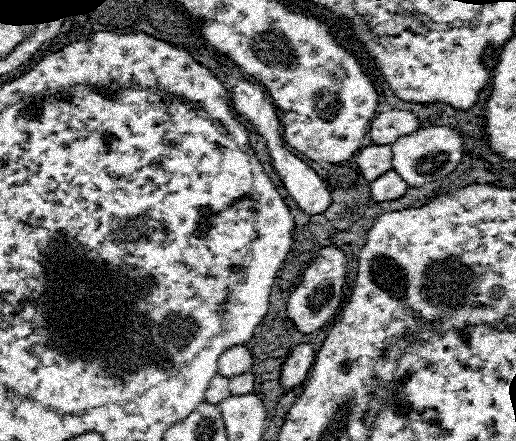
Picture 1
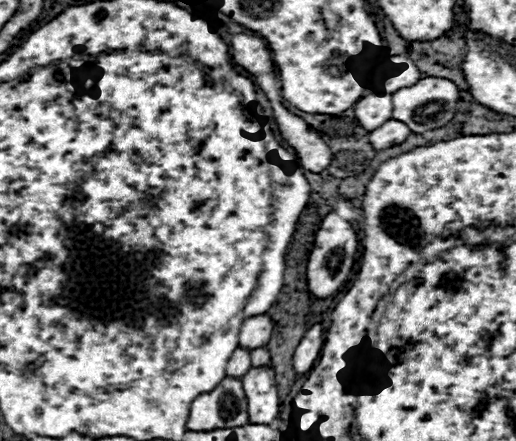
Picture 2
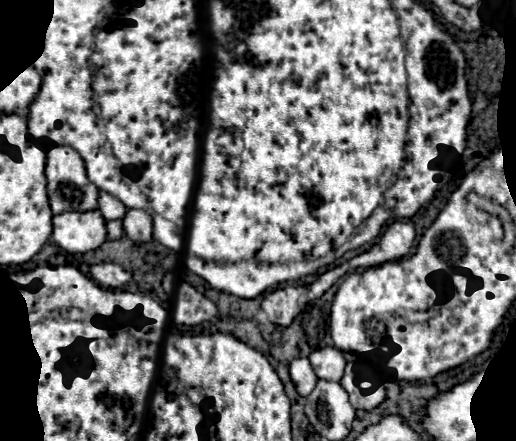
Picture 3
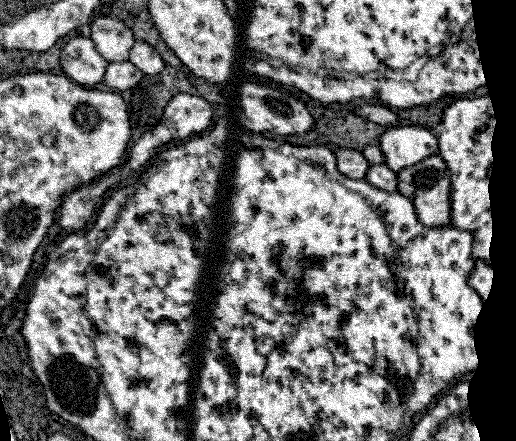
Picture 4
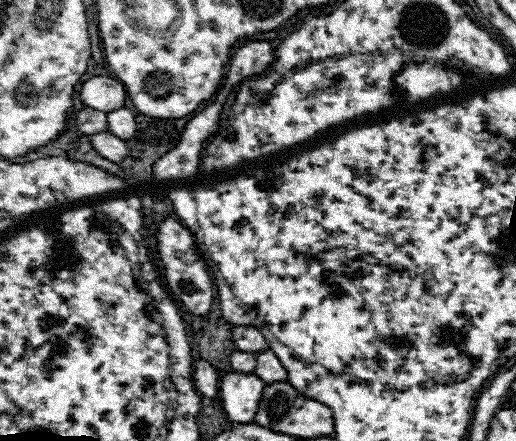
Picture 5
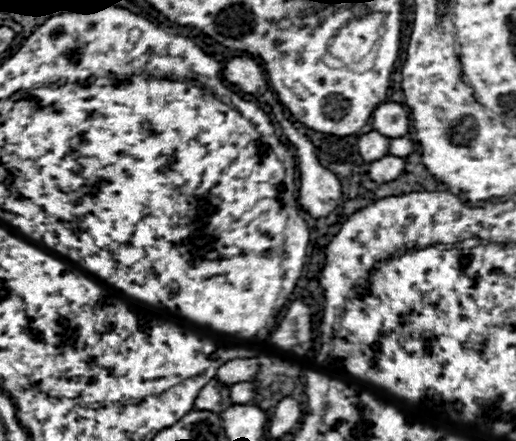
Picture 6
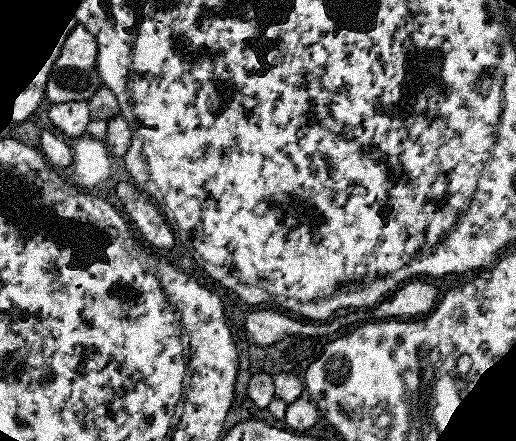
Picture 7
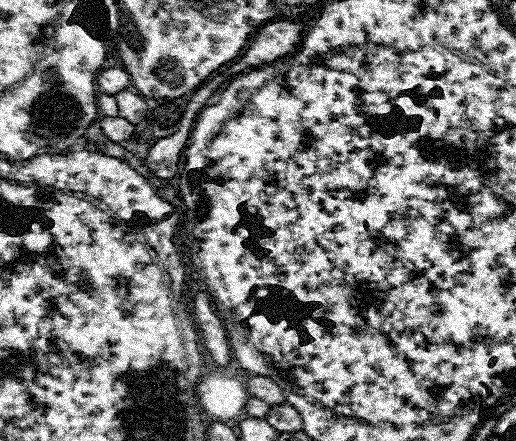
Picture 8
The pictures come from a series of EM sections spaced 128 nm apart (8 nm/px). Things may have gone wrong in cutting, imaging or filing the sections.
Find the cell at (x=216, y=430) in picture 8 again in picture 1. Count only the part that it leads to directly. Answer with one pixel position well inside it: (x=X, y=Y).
(x=294, y=371)

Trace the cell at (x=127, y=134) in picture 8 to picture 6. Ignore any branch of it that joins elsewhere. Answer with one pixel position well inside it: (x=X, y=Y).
(x=383, y=171)

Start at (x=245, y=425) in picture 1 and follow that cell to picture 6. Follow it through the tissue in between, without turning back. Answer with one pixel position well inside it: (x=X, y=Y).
(x=245, y=425)

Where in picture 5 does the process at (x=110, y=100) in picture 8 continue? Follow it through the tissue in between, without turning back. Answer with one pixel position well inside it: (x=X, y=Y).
(x=88, y=120)

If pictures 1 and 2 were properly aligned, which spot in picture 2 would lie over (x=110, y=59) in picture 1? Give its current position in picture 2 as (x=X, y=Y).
(x=106, y=32)

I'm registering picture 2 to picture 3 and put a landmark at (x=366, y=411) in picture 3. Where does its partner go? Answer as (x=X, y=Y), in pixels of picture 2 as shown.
(x=420, y=68)

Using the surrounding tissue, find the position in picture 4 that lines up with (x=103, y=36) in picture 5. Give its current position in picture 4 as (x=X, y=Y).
(x=24, y=76)

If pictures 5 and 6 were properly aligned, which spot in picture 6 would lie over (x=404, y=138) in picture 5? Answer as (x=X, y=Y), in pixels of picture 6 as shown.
(x=66, y=207)

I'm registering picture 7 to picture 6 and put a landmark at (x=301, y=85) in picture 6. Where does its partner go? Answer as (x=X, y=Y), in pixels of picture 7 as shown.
(x=369, y=346)

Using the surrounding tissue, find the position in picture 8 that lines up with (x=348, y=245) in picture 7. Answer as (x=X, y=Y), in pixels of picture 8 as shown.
(x=281, y=131)

